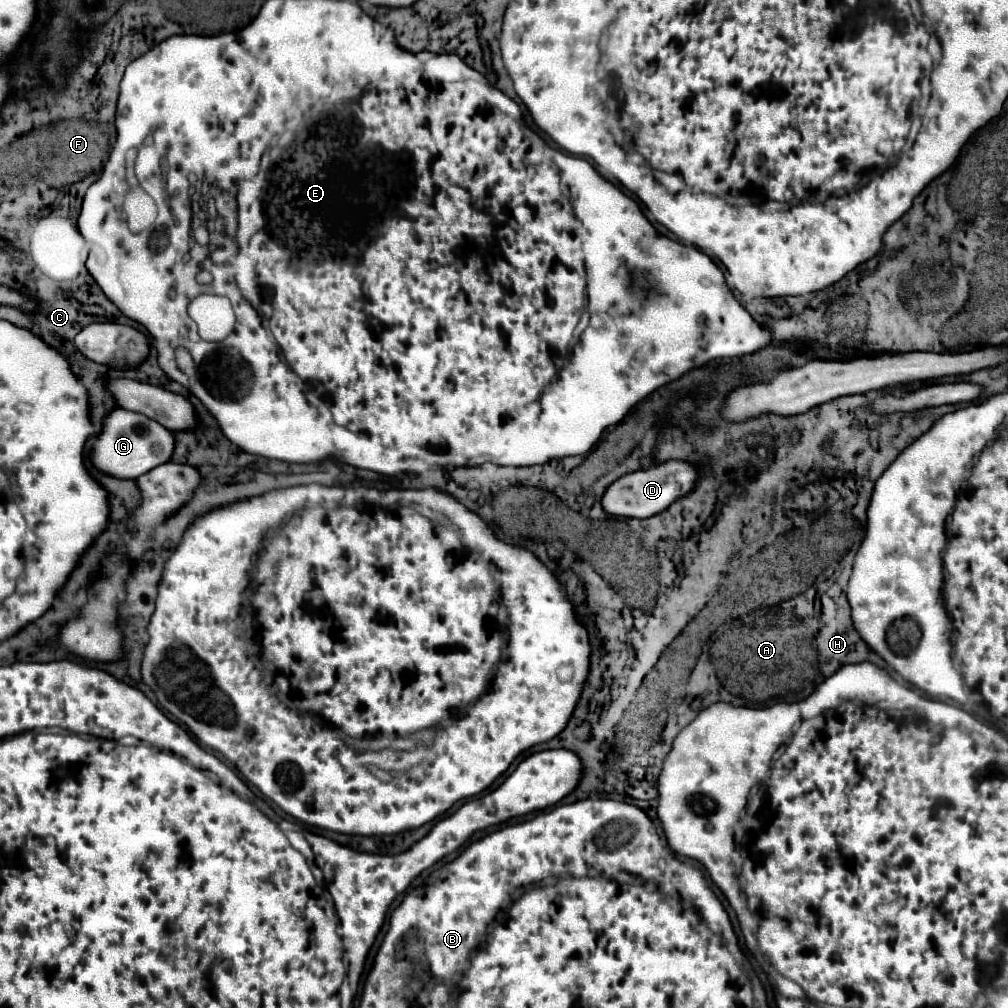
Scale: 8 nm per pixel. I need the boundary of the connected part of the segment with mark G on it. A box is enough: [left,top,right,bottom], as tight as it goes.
[91,407,173,479]

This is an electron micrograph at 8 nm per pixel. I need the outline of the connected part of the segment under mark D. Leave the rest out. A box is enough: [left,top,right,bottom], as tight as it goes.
[601,461,697,519]

